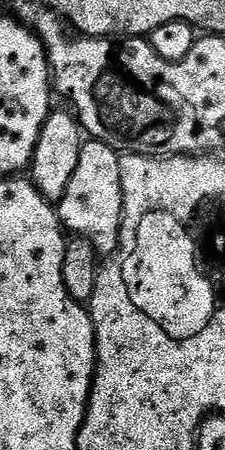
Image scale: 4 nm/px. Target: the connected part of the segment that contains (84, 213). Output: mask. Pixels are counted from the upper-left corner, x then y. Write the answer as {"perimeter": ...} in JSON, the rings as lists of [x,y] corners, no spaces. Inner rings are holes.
{"perimeter":[[[88,139],[81,150],[81,158],[77,158],[77,170],[73,170],[73,179],[65,194],[57,201],[59,223],[72,237],[85,240],[100,257],[114,257],[119,251],[119,231],[123,225],[123,191],[121,190],[120,153],[102,144],[100,140]]]}

